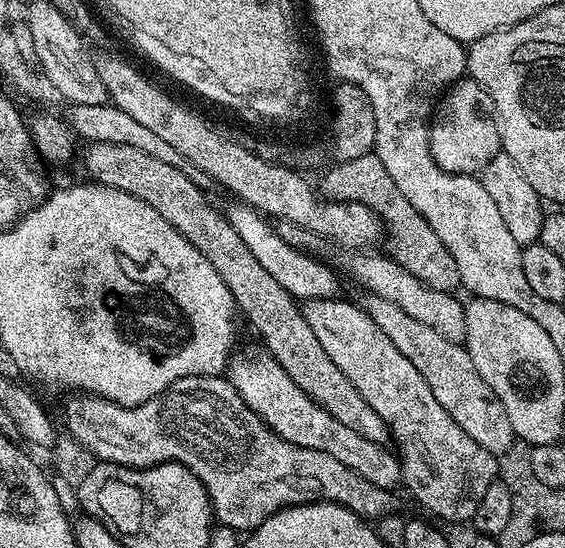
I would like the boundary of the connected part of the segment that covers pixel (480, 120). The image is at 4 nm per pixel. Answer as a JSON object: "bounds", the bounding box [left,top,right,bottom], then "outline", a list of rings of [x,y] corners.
{"bounds":[429,76,501,175],"outline":[[[464,76],[448,86],[435,104],[429,123],[433,160],[450,174],[482,175],[485,164],[501,153],[499,120],[489,92],[475,78]]]}

